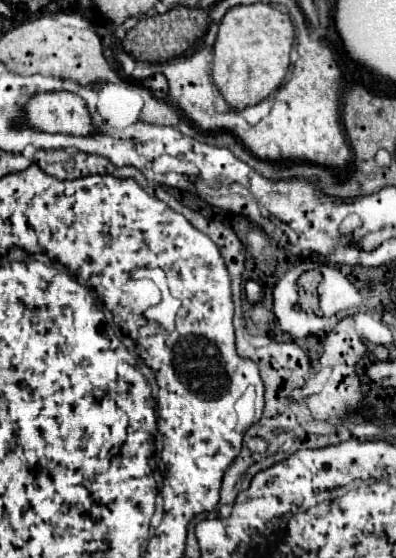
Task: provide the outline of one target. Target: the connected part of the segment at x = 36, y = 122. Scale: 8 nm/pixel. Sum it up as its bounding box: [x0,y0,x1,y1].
[26,91,98,135]

